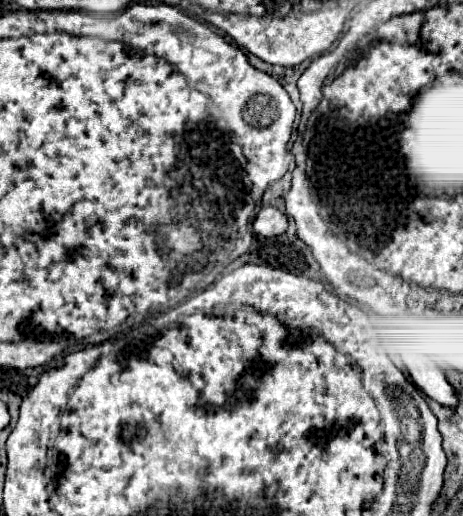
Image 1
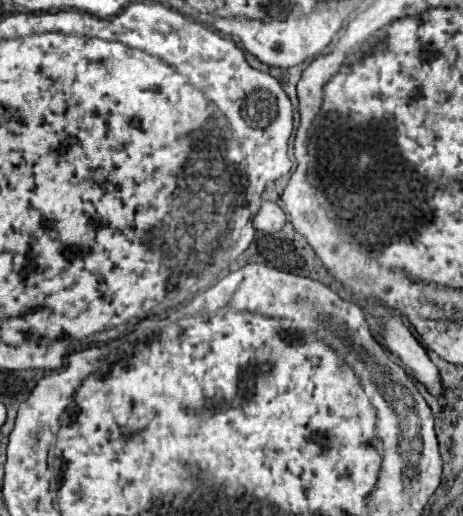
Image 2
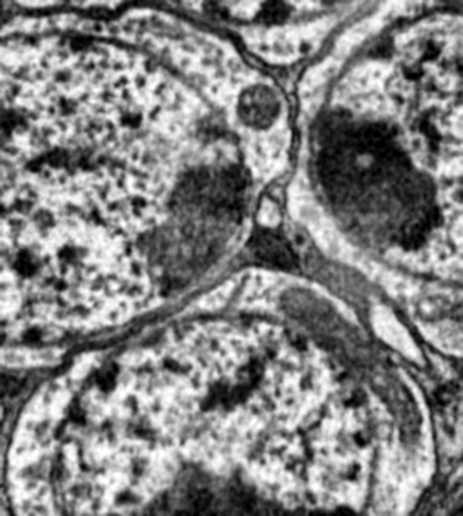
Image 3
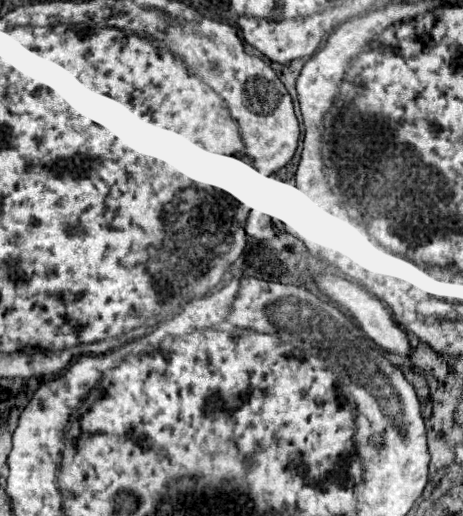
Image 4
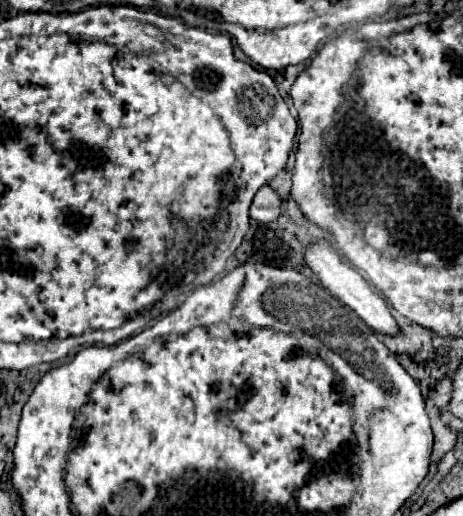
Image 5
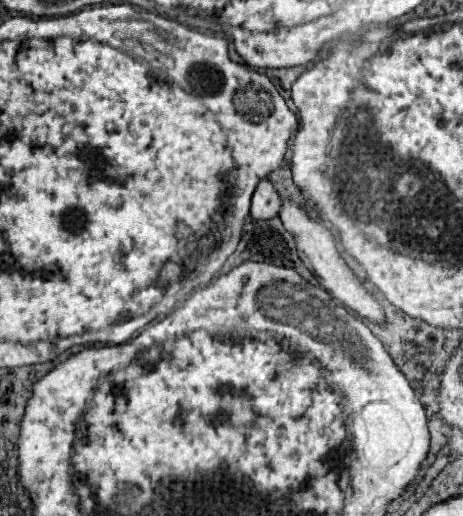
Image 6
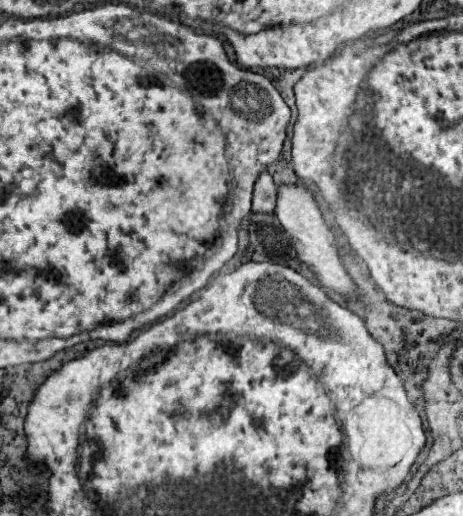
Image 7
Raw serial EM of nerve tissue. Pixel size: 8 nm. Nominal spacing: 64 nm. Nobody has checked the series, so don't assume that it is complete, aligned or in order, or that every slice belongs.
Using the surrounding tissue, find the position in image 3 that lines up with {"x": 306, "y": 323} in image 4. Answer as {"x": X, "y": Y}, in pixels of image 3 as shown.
{"x": 311, "y": 313}

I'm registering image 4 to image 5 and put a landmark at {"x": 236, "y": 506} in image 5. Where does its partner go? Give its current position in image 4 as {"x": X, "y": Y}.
{"x": 232, "y": 515}

